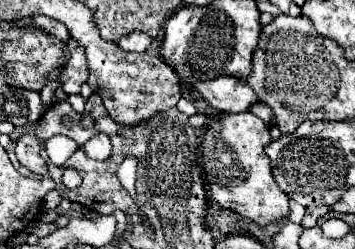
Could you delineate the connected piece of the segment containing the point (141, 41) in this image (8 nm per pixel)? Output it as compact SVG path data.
M130 33L130 35L124 35L118 45L126 51L146 51L148 45L150 45L150 37L144 35L144 33Z

